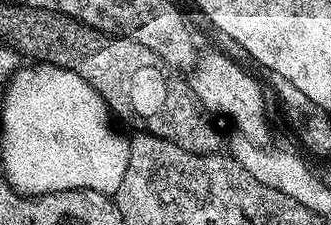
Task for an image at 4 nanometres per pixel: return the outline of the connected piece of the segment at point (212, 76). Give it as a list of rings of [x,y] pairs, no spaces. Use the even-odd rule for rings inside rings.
[[[203,52],[188,80],[211,115],[227,117],[238,128],[237,132],[241,136],[247,137],[254,145],[267,146],[270,143],[270,129],[266,119],[266,99],[257,79],[242,68],[238,61],[225,52]]]

